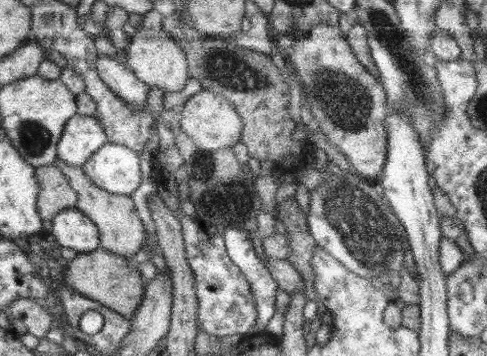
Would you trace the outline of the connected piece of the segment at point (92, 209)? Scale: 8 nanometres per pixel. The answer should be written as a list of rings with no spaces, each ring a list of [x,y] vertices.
[[[59,159],[56,164],[69,176],[73,187],[79,192],[80,202],[78,208],[91,217],[93,221],[96,221],[100,227],[102,247],[105,250],[131,260],[133,255],[137,255],[139,251],[145,249],[148,237],[147,229],[145,229],[143,219],[139,217],[139,209],[137,209],[137,205],[135,205],[135,201],[131,196],[117,195],[103,187],[99,187],[99,185],[93,183],[93,179],[89,177],[84,168],[69,165],[63,159]]]

